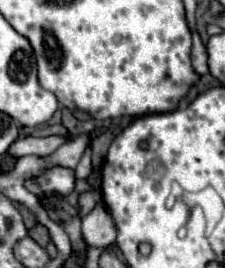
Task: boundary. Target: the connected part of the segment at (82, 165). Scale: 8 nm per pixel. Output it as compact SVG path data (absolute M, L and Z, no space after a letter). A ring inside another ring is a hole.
M87 147L75 169L78 179L86 180L92 172L91 148Z

